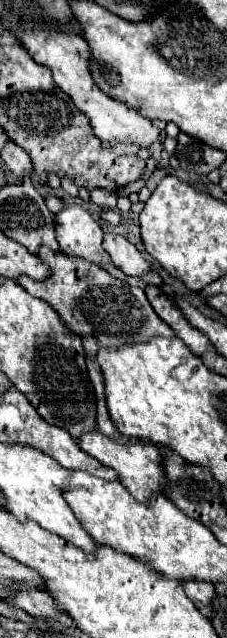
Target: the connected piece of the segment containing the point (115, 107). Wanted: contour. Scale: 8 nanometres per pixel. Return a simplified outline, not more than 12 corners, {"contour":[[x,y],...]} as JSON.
{"contour":[[61,30],[19,44],[91,120],[97,138],[151,146],[159,130],[93,84],[89,46]]}

